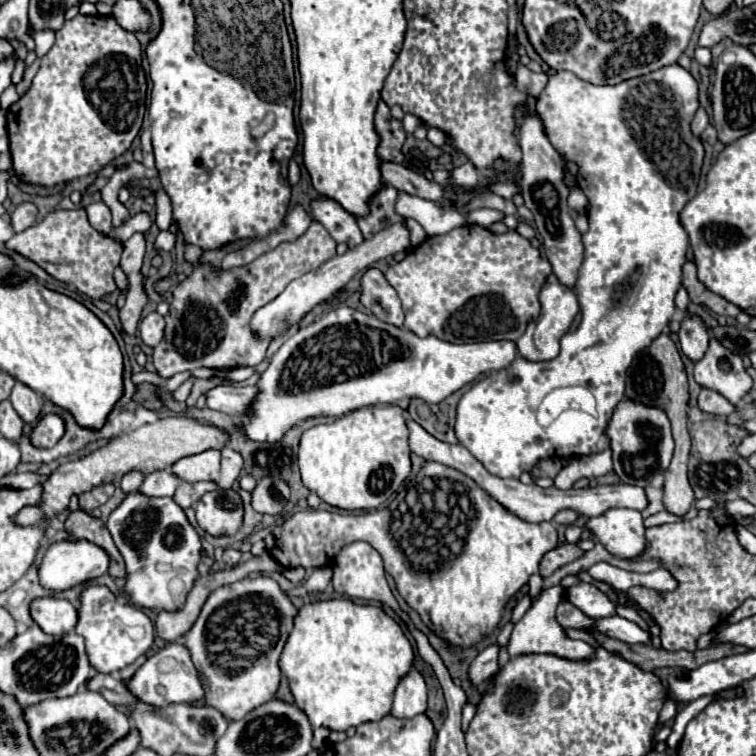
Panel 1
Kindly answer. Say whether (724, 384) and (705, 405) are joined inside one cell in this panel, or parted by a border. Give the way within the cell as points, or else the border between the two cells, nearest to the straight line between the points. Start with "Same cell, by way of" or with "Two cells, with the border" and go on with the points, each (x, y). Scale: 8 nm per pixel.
Two cells, with the border (701, 388), (717, 391), (718, 393), (720, 393), (720, 395), (726, 397), (726, 399), (730, 401), (732, 405), (735, 405), (737, 407)

